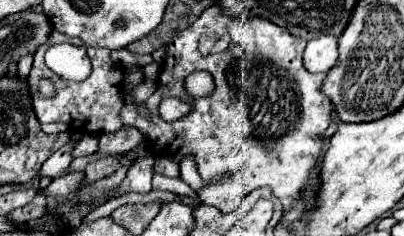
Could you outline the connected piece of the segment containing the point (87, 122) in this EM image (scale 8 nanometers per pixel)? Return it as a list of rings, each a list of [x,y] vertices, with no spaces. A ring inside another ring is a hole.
[[[56,32],[50,34],[50,40],[40,46],[36,52],[36,60],[32,64],[28,84],[32,88],[32,106],[42,124],[46,122],[66,122],[72,130],[80,130],[82,134],[104,134],[104,132],[116,132],[116,128],[122,128],[120,124],[120,108],[124,106],[124,100],[120,98],[120,86],[122,86],[122,66],[114,64],[110,58],[108,48],[88,48],[88,56],[92,60],[92,74],[84,82],[66,82],[58,78],[50,68],[44,64],[44,52],[53,43],[67,42],[76,46],[83,43],[79,38],[70,38]],[[50,78],[56,92],[52,98],[40,98],[40,80]]]

